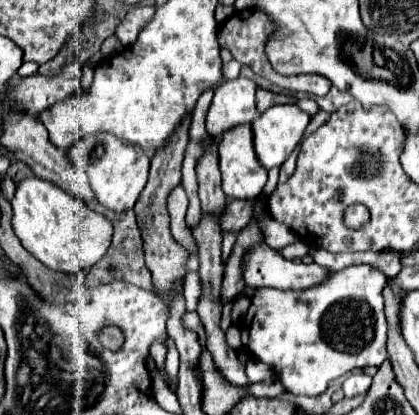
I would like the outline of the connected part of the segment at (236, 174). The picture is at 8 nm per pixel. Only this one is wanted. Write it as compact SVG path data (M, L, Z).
M238 125L236 129L228 129L218 143L220 153L220 171L222 171L222 191L234 199L256 199L266 185L266 169L260 165L254 143L252 143L252 127Z

